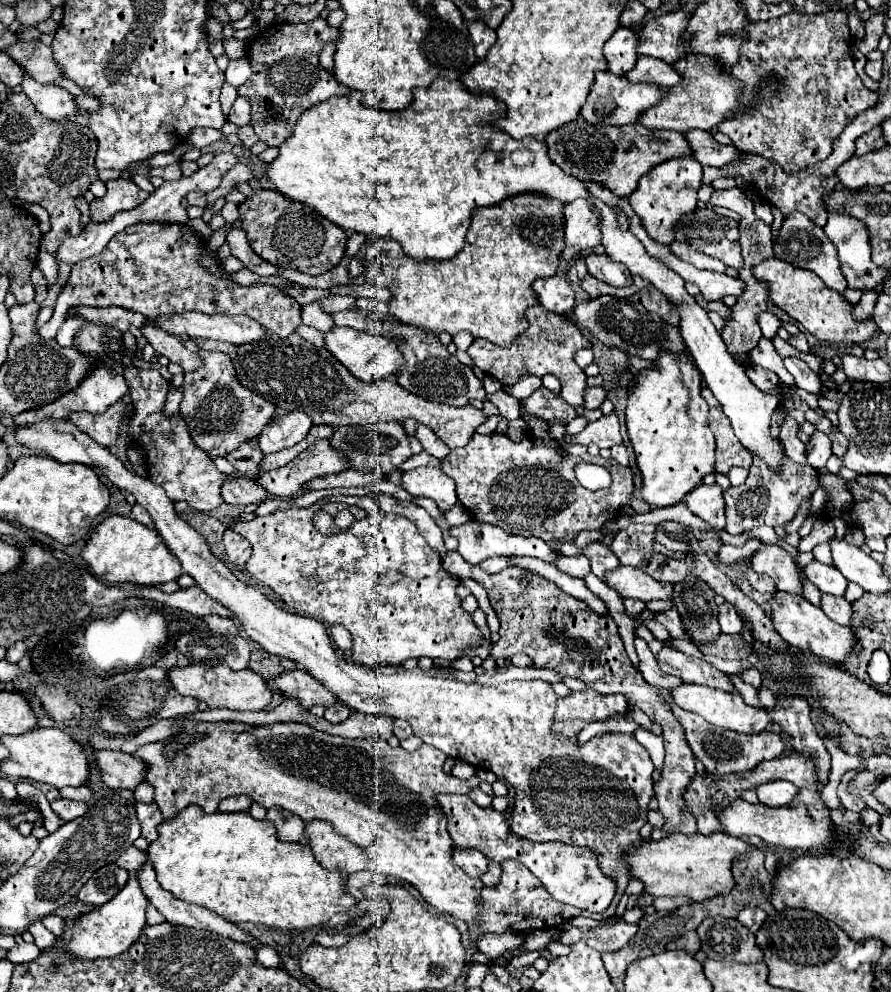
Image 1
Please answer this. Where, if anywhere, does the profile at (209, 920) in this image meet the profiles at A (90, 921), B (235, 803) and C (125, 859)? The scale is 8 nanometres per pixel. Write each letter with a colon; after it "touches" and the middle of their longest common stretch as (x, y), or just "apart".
A: touches (141, 888)
B: apart
C: touches (142, 867)

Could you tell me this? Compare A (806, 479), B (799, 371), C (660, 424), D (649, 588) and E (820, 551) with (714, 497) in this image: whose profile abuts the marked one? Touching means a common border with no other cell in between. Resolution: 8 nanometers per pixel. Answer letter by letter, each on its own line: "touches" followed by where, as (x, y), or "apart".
A: touches (724, 509)
B: apart
C: touches (690, 489)
D: apart
E: apart

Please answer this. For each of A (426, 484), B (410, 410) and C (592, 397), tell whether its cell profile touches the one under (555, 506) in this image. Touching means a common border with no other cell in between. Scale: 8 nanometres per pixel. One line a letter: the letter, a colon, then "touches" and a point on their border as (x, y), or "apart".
A: touches (454, 483)
B: touches (465, 444)
C: apart

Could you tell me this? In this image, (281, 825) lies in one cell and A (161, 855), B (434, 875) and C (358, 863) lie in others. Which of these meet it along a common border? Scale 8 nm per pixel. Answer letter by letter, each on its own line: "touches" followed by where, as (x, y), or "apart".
A: touches (278, 837)
B: touches (289, 811)
C: touches (303, 832)

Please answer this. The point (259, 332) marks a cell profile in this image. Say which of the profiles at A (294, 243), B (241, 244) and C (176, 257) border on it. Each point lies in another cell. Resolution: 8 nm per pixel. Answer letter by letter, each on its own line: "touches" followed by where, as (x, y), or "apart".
A: apart
B: apart
C: touches (217, 314)

